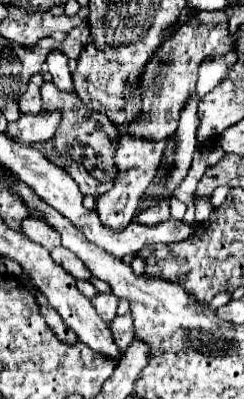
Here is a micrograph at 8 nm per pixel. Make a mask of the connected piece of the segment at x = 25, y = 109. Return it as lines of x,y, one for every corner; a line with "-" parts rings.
34,83
28,85
26,93
20,97
20,111
28,115
36,115
42,111
42,101
40,101
40,87

